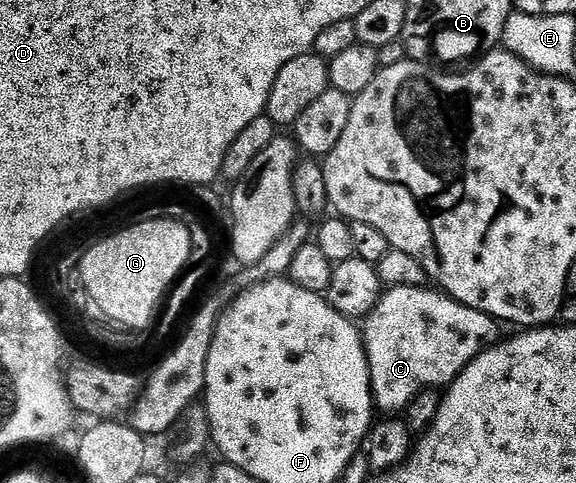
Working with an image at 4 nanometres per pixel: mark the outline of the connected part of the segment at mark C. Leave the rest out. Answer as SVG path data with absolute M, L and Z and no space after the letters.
M394 286L385 289L380 302L362 322L362 337L367 348L370 378L372 380L372 401L377 411L386 410L387 415L407 411L416 397L429 388L447 388L456 375L490 346L501 341L501 323L481 310L463 306L443 292L428 290L421 286Z

